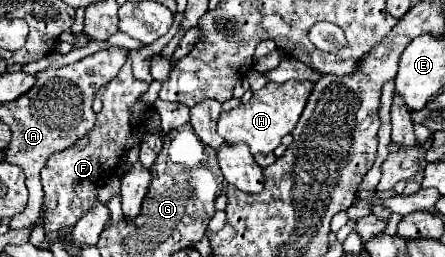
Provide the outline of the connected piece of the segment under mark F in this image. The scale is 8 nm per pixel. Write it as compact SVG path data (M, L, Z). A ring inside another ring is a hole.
M126 62L118 76L102 86L96 92L96 98L102 100L102 112L96 118L94 128L88 132L88 136L80 138L76 146L70 150L64 150L60 154L54 154L48 160L48 166L42 170L42 186L44 186L44 230L46 232L58 232L72 228L96 202L96 186L108 178L118 162L128 154L128 150L138 144L148 130L160 132L160 118L156 116L156 110L150 110L150 120L144 120L140 126L130 124L130 108L140 100L140 96L148 90L148 84L142 80L136 80L132 76L130 64Z

